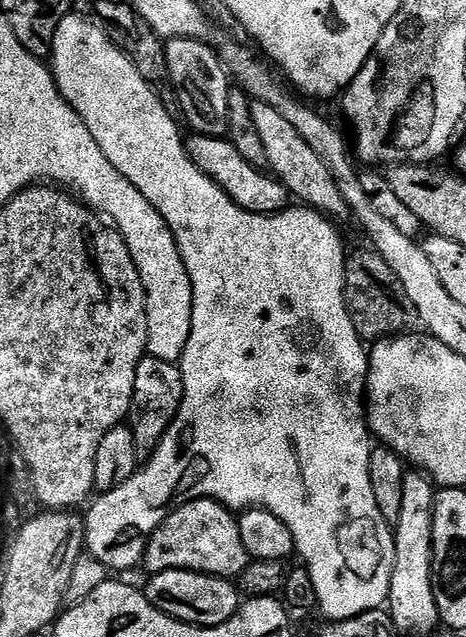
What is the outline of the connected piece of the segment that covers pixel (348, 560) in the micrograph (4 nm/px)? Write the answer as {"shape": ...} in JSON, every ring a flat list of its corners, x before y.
{"shape":[[67,17,61,25,56,29,54,34,54,46,50,48,49,66,54,74,54,84,58,86,58,91,64,97,64,101,68,101,68,105,72,105,74,112,80,117,80,121,84,121,84,125,88,125,88,133,92,133,92,137,96,137,96,145,100,145,100,149,104,153,104,157,108,157,108,161,112,161,112,165,116,165,116,169,124,177,128,177,128,181,132,181,132,185,136,185,136,189,140,189,140,193,144,193,144,197,148,197,148,201,156,209,156,213,160,213,160,217,164,217,164,221,168,225,168,229,172,229,172,237,176,241,176,245,180,249,180,257,184,261,184,269,188,273,188,277,192,281,192,329,188,333,188,345,184,349,180,360,182,368,182,380,184,381,184,397,180,409,176,413,176,417,172,421,172,425,164,433,164,437,157,440,156,446,149,452,150,460,143,462,138,470,134,472,133,477,128,481,124,481,124,485,120,485,111,491,101,492,89,504,90,512,85,512,84,522,86,525,86,546,89,558,100,561,106,566,107,572,114,571,130,571,135,566,141,564,144,553,146,552,146,539,152,532,156,530,160,524,172,514,176,508,183,507,185,503,191,503,193,499,215,499,217,503,222,503,231,509,249,509,252,507,263,507,268,513,276,513,276,517,280,517,280,521,284,521,284,525,288,525,288,530,292,532,294,545,297,554,302,554,301,562,304,564,307,571,312,577,312,585,316,585,316,593,318,594,317,610,323,611,330,621,340,619,351,619,365,611,377,611,389,600,390,597,390,570,394,567,394,558,396,557,396,549,394,548,394,540,392,538,391,524,383,520,380,509,374,506,374,494,372,493,372,481,366,475,366,460,368,458,368,446,366,447,366,435,368,439,368,420,366,418,365,402,358,403,358,395,360,397,366,395,366,372,368,370,368,351,365,346,360,345,358,334,356,333,356,325,350,323,350,314,344,305,344,254,342,255,342,239,338,235,334,235,335,224,331,220,320,217,318,212,309,209,303,209,301,206,294,205,284,211,279,211,276,215,257,215,251,211,240,209,240,205,236,205,232,201,232,197,228,197,228,193,224,193,224,189,220,189,220,185,216,185,216,181,212,181,204,173,200,173,200,169,196,169,196,165,191,161,190,156,186,154,186,144,184,135,178,132,175,116,169,115,166,111,166,104,162,102,159,92,148,81,144,81,144,77,140,77,140,73,136,69,136,65,132,65,130,56,125,55,117,45,112,41,108,41,108,37,104,37,104,33,94,23,90,22,88,31,82,31,81,17]]}

